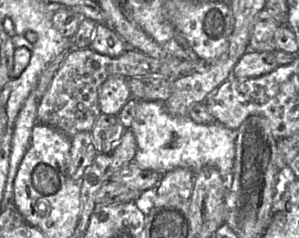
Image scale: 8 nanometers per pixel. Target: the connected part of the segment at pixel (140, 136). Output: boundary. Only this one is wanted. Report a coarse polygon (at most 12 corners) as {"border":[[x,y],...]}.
{"border":[[137,101],[134,162],[233,175],[238,129]]}

